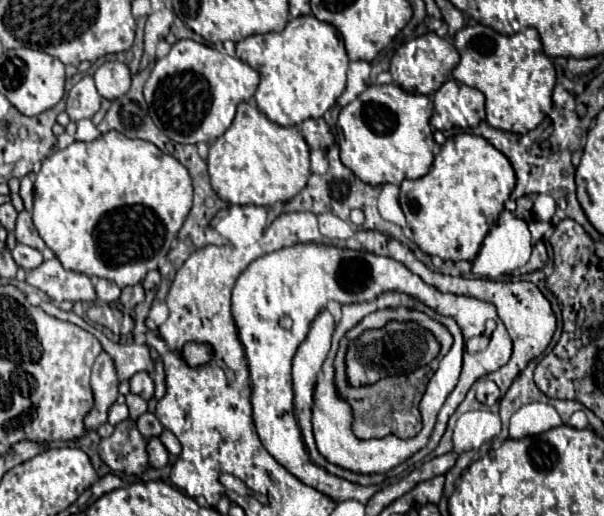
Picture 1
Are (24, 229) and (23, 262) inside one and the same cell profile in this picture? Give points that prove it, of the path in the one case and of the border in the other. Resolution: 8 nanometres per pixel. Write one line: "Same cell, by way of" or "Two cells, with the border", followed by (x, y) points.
Two cells, with the border (18, 243), (26, 244), (26, 246), (31, 246), (32, 248), (36, 248), (36, 250), (42, 252)

